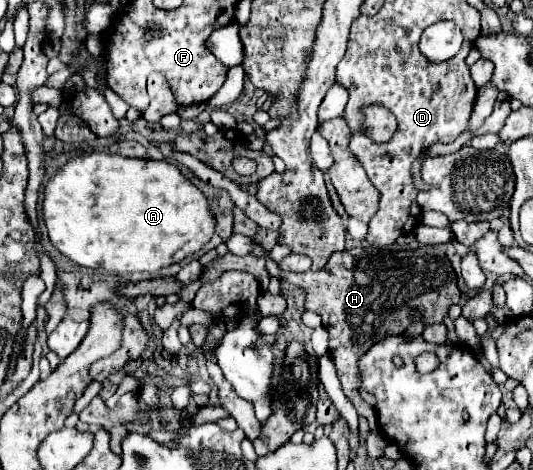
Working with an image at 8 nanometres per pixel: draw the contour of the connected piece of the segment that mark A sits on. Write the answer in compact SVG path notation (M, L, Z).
M85 153L85 155L77 157L77 159L67 161L63 167L59 167L57 173L47 181L45 191L43 191L43 221L45 221L45 227L47 227L49 241L53 243L53 247L61 255L65 255L67 259L71 259L73 263L77 263L81 267L105 269L105 271L113 271L113 273L135 273L135 271L155 273L161 267L167 267L171 263L179 263L187 255L199 251L209 241L209 237L213 235L213 229L215 229L215 221L213 221L213 217L209 213L209 207L205 205L205 195L189 179L185 179L181 175L177 165L171 165L167 161L131 159L131 157L123 157L123 155L111 155L111 153Z

